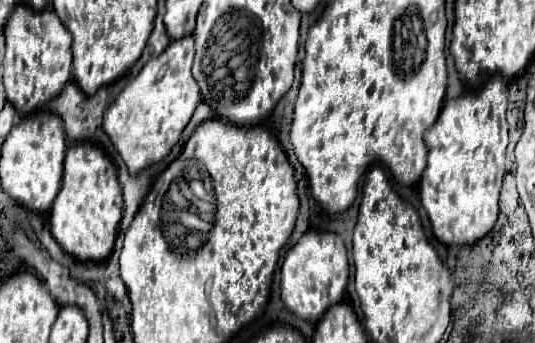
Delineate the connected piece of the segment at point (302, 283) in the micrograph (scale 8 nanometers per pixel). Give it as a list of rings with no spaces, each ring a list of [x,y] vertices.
[[[307,230],[283,260],[281,300],[299,318],[317,322],[329,306],[343,300],[347,280],[349,280],[349,262],[343,240],[331,232]]]

